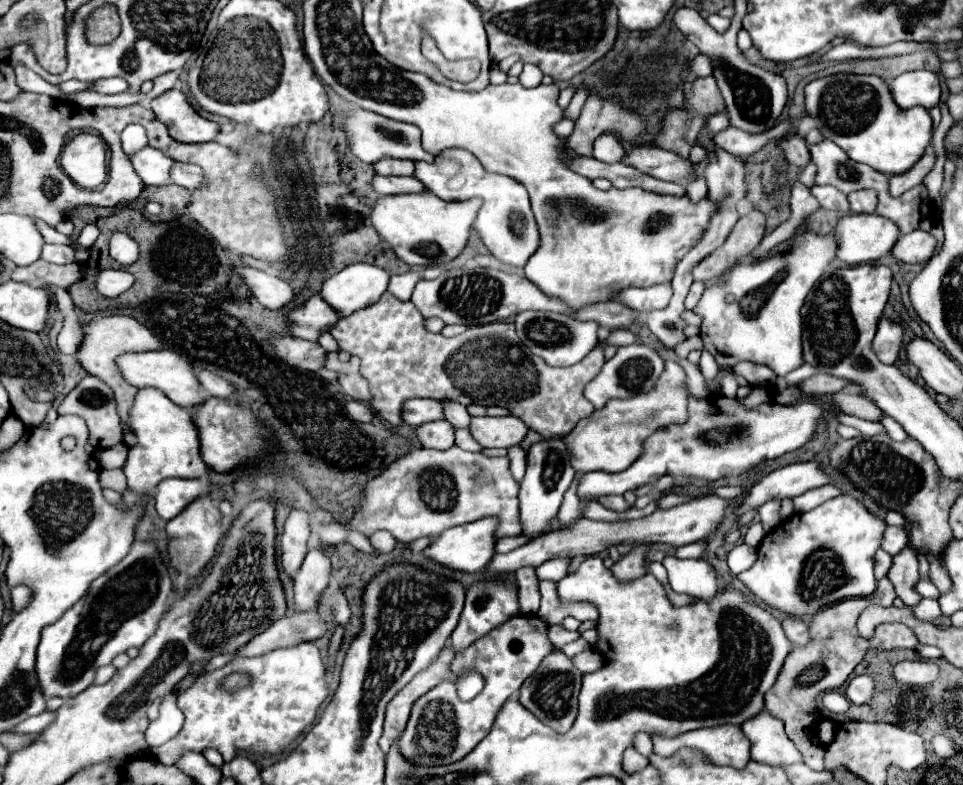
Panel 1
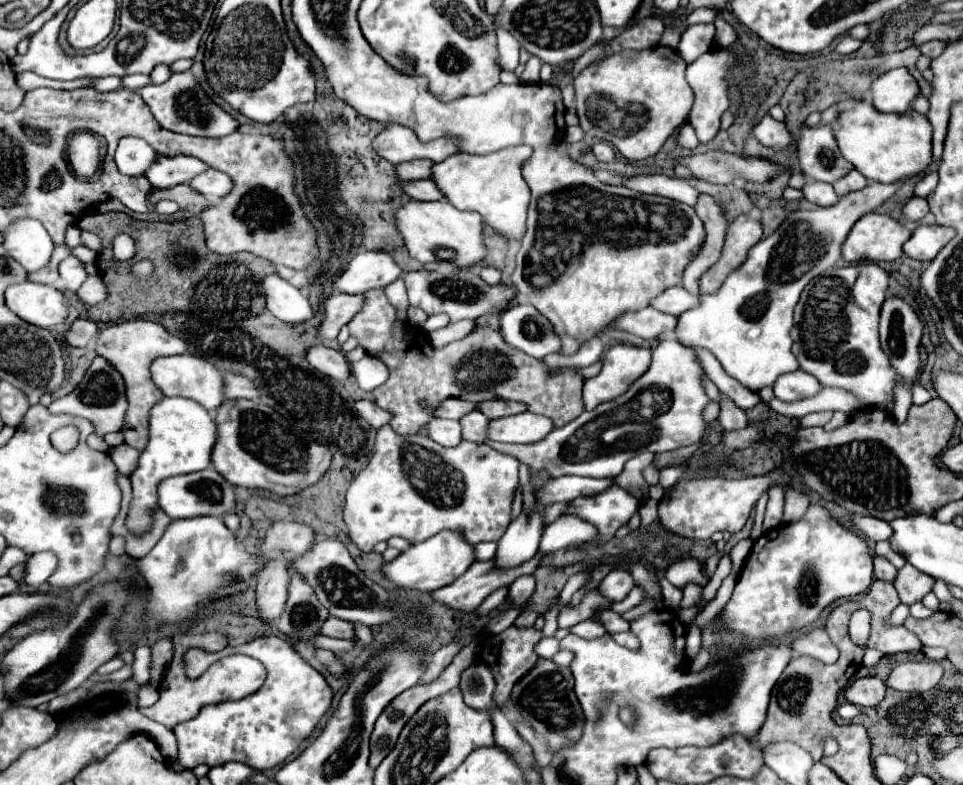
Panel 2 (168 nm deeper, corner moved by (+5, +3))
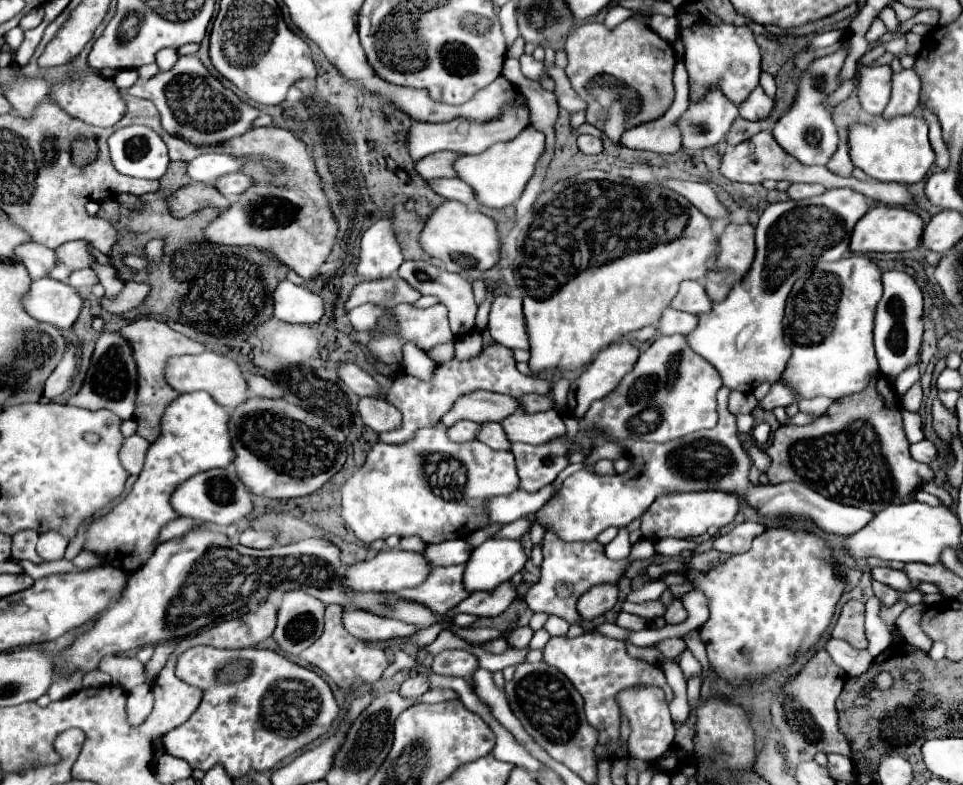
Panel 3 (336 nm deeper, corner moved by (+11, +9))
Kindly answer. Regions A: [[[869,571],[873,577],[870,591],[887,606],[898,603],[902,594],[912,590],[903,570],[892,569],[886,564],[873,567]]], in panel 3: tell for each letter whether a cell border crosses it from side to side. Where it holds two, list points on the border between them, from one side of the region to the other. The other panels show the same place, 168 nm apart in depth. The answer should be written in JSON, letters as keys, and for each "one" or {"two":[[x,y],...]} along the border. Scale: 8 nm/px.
{"A":{"two":[[873,580],[884,582],[901,594]]}}

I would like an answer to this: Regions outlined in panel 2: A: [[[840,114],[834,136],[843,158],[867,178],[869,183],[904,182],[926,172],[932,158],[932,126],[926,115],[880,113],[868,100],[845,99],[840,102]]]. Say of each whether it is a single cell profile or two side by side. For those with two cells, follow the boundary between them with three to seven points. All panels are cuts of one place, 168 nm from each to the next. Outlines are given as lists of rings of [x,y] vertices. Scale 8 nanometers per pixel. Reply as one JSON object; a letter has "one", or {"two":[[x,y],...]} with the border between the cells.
{"A":"one"}

